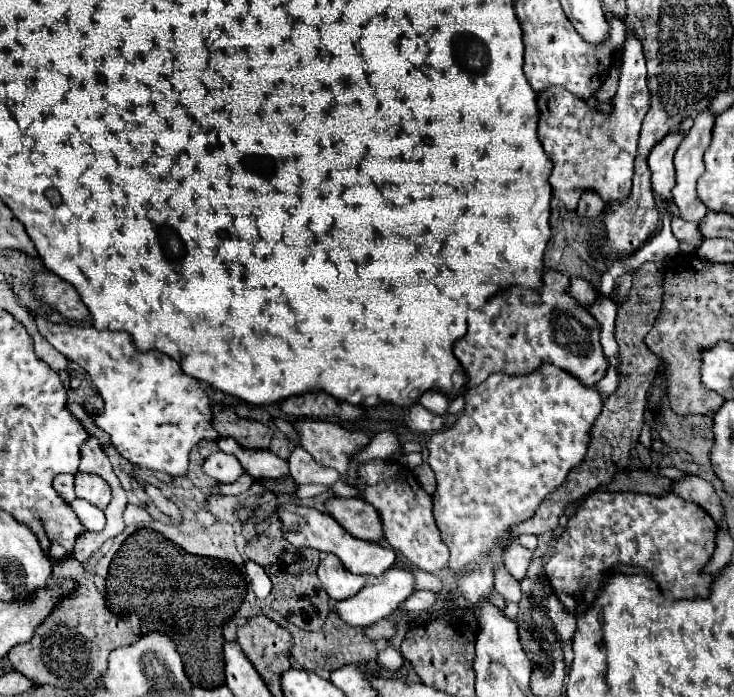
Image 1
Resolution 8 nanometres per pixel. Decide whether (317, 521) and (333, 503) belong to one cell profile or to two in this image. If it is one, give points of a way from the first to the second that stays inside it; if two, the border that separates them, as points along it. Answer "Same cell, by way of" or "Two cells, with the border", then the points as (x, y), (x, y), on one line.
Two cells, with the border (325, 510), (354, 538), (370, 542), (382, 542)

